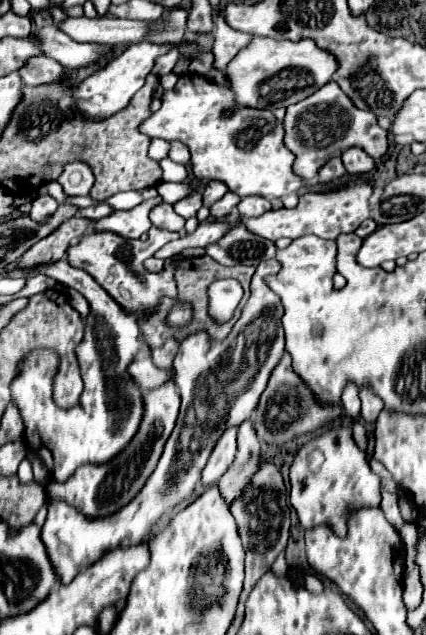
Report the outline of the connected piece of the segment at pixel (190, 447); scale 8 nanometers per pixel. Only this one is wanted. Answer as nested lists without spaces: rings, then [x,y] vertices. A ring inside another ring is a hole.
[[[277,260],[259,264],[251,282],[251,298],[225,340],[211,340],[205,330],[199,330],[181,342],[173,362],[175,384],[181,394],[181,412],[177,426],[165,444],[165,452],[143,490],[127,506],[105,518],[87,518],[65,502],[51,502],[47,506],[49,514],[41,528],[41,540],[61,584],[71,582],[83,568],[95,564],[109,550],[141,544],[163,514],[171,512],[183,500],[189,500],[201,478],[201,470],[225,428],[237,426],[251,416],[255,402],[259,402],[259,394],[267,386],[271,370],[285,352],[285,334],[281,326],[283,306],[265,282],[265,276],[277,274],[279,270],[281,264]],[[215,404],[229,404],[229,414],[223,416],[213,408]]]

